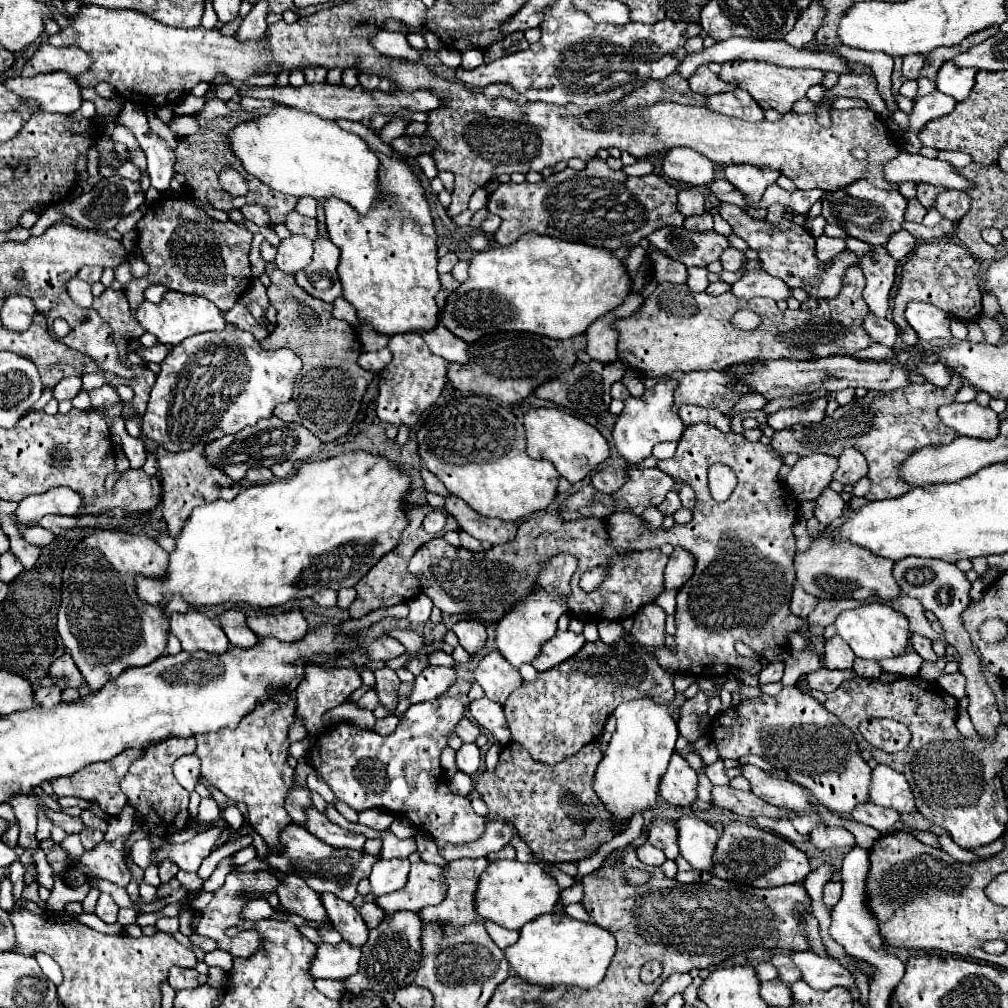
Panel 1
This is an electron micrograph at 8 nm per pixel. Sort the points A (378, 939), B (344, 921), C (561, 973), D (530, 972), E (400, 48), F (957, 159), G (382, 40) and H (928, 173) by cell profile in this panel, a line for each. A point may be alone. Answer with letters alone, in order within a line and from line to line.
A
B
C D
E G
F
H

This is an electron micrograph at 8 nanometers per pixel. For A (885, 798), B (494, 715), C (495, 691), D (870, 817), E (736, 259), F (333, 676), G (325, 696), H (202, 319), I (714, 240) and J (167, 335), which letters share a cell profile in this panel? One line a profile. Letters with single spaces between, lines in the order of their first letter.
A
B
C
D
E
F G
H J
I

